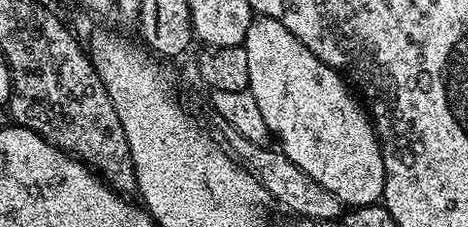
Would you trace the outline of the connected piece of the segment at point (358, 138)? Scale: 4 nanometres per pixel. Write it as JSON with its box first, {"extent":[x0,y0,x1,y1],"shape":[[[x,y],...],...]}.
{"extent":[242,17,384,207],"shape":[[[253,17],[242,45],[246,60],[250,60],[248,89],[254,100],[258,100],[258,109],[262,111],[262,120],[266,120],[269,135],[280,141],[277,142],[279,149],[294,160],[302,172],[318,180],[322,188],[334,192],[345,207],[377,205],[384,197],[384,157],[380,151],[380,139],[376,137],[376,127],[372,125],[369,111],[358,101],[341,71],[320,62],[318,56],[294,36],[294,32],[273,18]]]}

